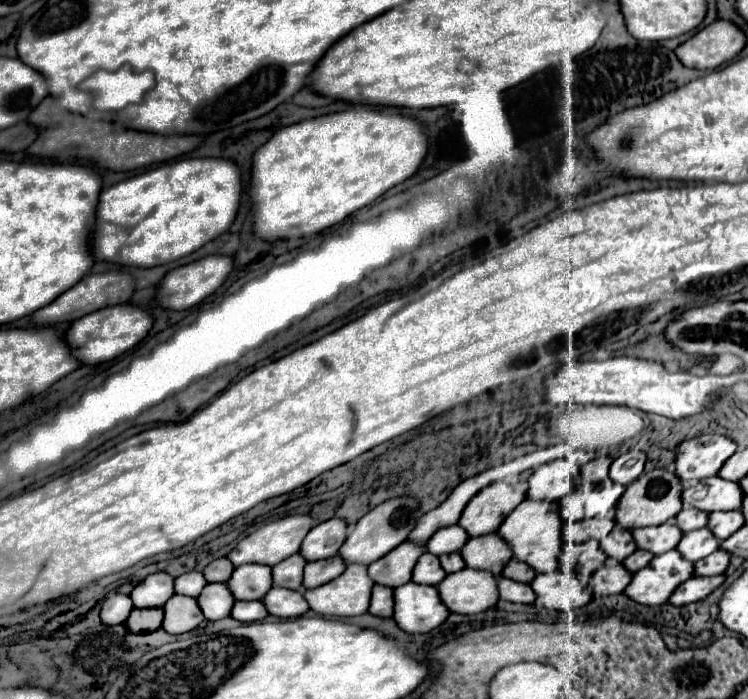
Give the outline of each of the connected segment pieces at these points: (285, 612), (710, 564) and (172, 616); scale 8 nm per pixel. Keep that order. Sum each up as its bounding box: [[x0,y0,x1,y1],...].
[[263,586,309,618],[695,550,731,576],[163,594,205,634]]

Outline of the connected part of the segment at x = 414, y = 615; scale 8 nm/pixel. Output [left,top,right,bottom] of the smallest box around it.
[395,582,449,634]

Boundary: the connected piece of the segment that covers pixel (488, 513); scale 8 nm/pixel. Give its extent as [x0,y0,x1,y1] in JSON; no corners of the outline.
[459,482,525,536]

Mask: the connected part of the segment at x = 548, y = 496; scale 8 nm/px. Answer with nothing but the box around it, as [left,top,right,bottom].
[527,458,579,500]

